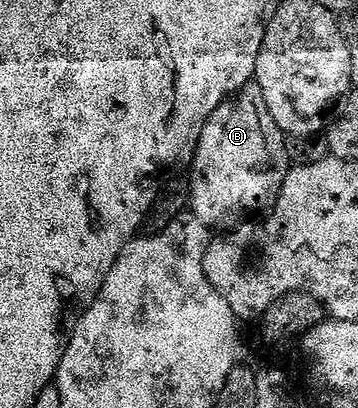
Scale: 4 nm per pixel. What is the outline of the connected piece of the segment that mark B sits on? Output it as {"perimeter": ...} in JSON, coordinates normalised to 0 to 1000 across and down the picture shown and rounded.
{"perimeter":[[[709,199],[687,203],[645,240],[628,243],[617,257],[606,257],[606,267],[595,267],[595,277],[561,316],[561,336],[550,346],[542,375],[534,377],[528,402],[534,417],[528,515],[584,561],[642,559],[709,529],[701,527],[709,517],[743,520],[765,500],[796,444],[804,407],[804,343],[743,267],[740,238],[732,235],[718,203]]]}

